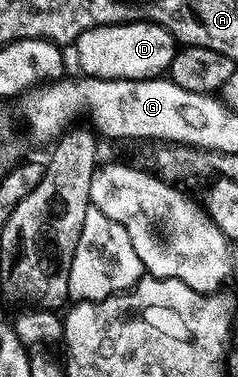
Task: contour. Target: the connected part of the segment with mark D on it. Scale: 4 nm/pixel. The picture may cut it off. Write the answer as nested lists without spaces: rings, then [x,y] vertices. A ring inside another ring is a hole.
[[[98,24],[79,34],[75,41],[77,64],[87,76],[100,80],[148,80],[168,73],[179,45],[170,32],[158,24]]]

